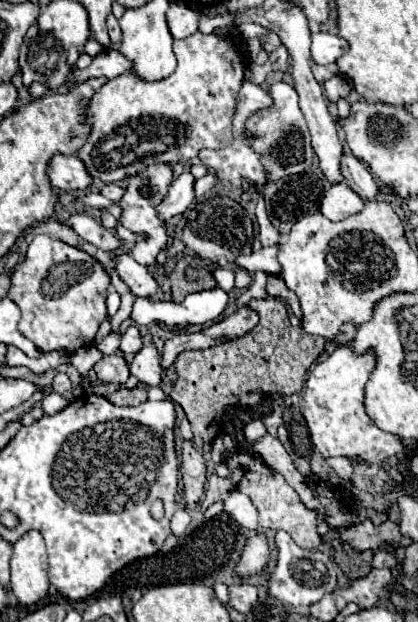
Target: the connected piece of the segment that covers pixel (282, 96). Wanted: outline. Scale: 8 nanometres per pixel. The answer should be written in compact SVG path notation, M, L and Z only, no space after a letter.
M276 82L270 86L268 92L272 98L272 106L268 106L268 110L258 110L256 114L252 114L252 118L248 118L244 132L248 138L252 136L250 138L252 150L268 154L268 158L264 158L264 170L268 170L268 182L264 184L278 182L288 174L302 174L308 166L312 166L314 158L314 150L310 144L310 130L298 106L296 90L286 82Z

